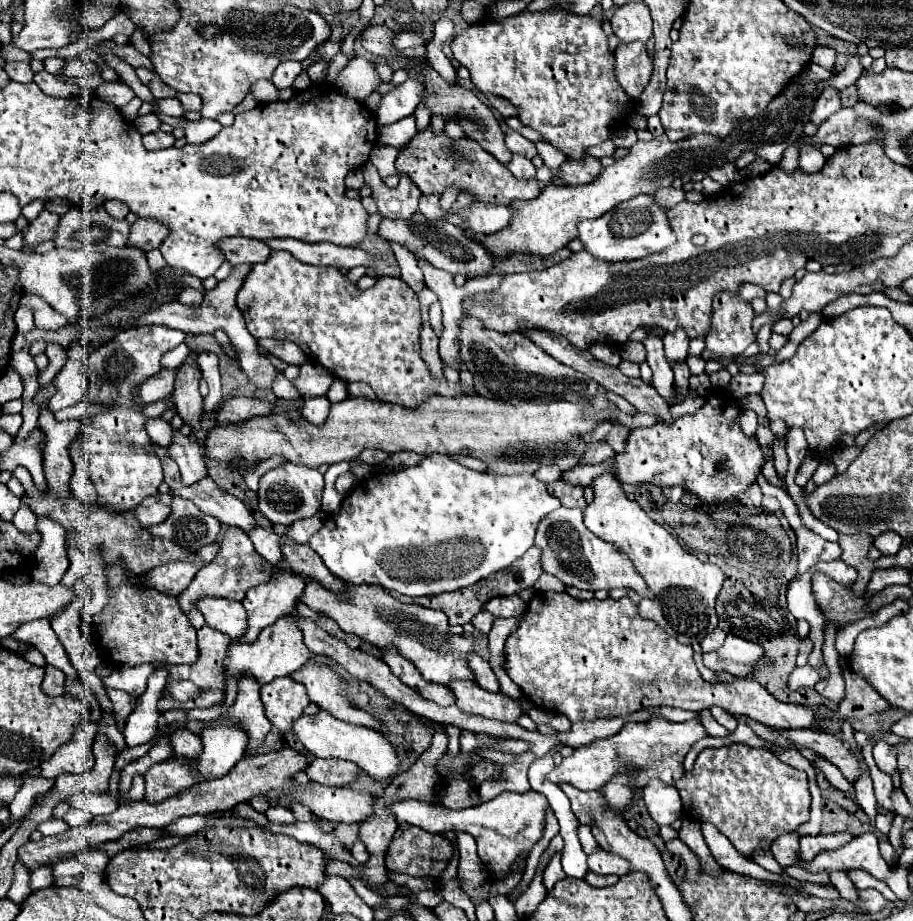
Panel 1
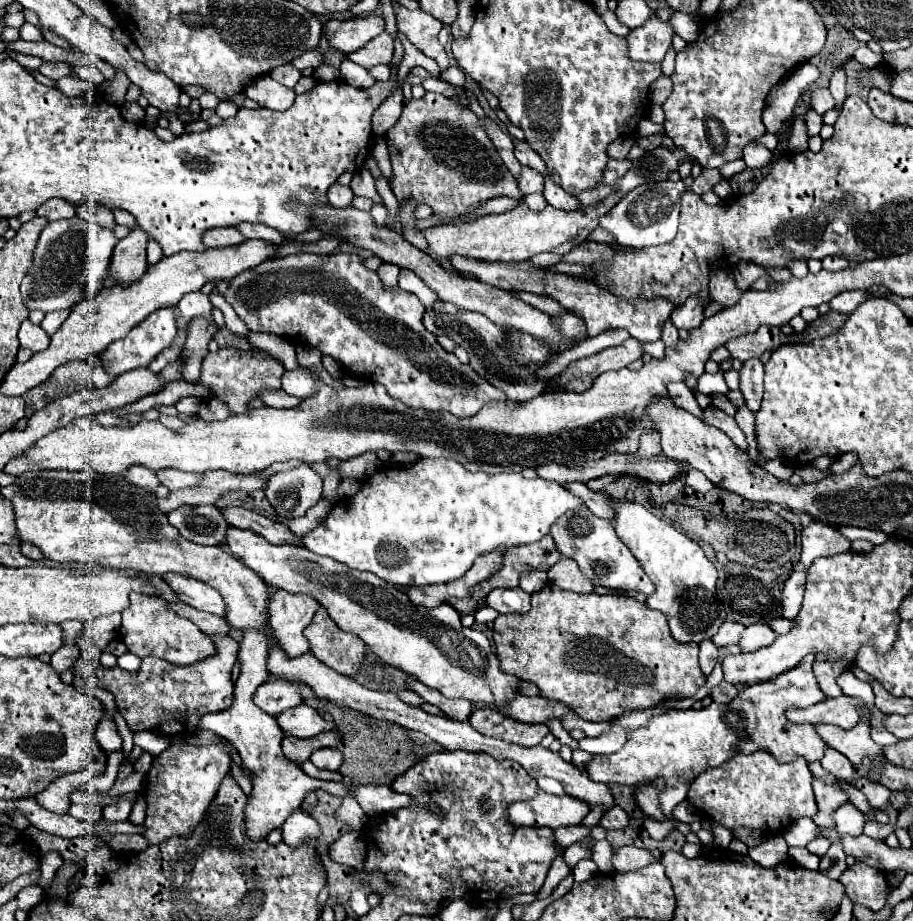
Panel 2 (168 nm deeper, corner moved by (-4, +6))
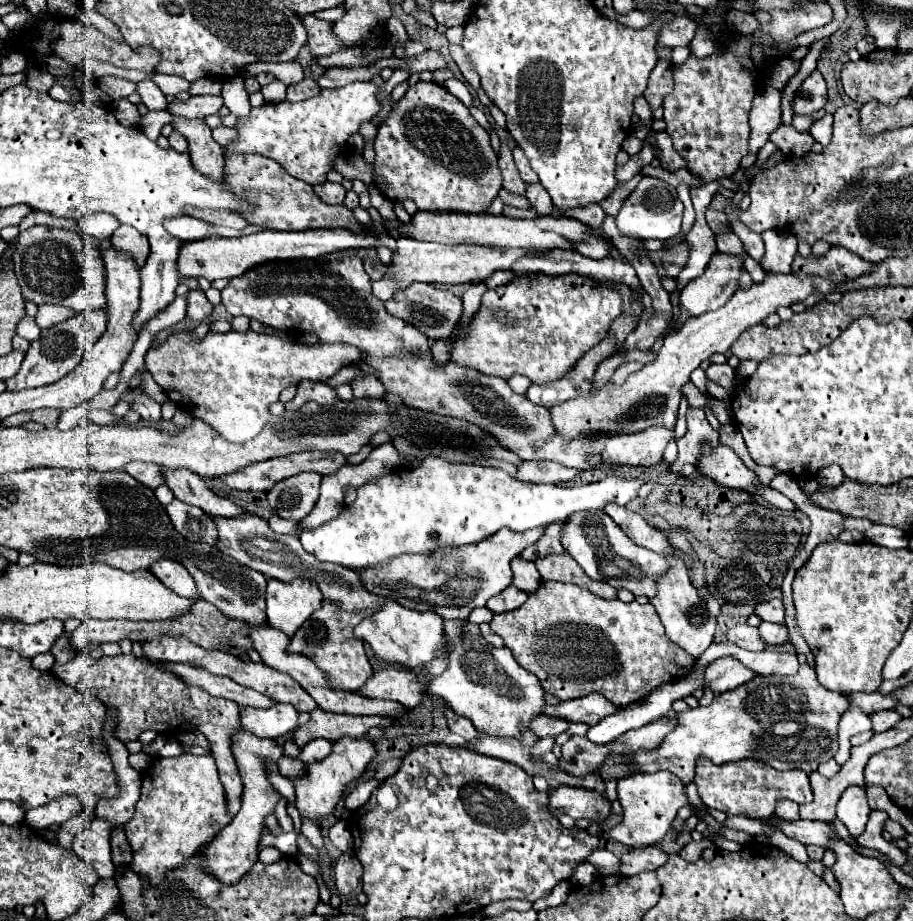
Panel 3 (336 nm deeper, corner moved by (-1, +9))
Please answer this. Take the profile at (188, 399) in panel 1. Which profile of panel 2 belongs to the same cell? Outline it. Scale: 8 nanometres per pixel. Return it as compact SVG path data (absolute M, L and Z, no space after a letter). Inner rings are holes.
M191 320L187 330L187 342L181 356L181 380L195 384L201 378L201 364L207 356L207 344L217 332L217 326L207 320Z

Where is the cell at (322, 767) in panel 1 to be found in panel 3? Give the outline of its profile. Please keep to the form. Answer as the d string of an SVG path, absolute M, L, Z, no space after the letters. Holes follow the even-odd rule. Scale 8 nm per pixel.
M316 739L312 743L306 743L306 747L300 749L300 755L298 759L304 761L304 763L316 763L324 757L328 757L332 751L332 743L326 741L326 739Z

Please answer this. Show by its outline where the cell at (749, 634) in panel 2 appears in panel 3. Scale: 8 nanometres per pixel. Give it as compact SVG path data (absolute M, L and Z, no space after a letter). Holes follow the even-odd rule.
M760 623L758 627L760 637L768 643L768 645L776 645L776 643L784 643L788 641L788 629L786 625L776 625L776 623Z

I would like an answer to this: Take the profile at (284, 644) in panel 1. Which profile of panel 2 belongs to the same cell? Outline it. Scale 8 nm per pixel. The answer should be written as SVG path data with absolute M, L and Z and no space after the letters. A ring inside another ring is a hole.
M277 590L269 598L271 626L269 634L287 654L287 658L297 658L309 652L309 640L303 636L303 628L311 624L313 614L319 604L305 594L287 594Z

